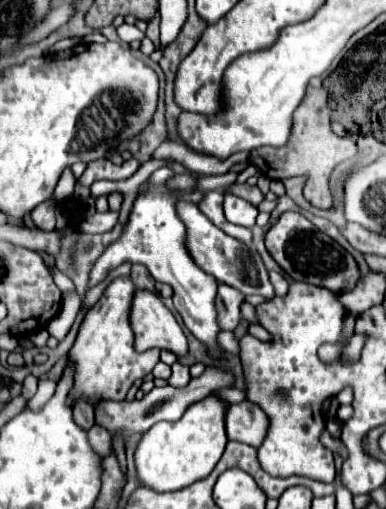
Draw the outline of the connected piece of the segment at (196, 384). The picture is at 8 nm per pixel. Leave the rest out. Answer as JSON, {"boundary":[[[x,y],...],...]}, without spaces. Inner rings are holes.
{"boundary":[[[205,369],[205,373],[201,377],[191,379],[191,383],[187,387],[183,387],[183,389],[165,385],[165,387],[153,387],[141,401],[137,401],[137,399],[131,401],[131,403],[127,403],[127,401],[121,401],[121,403],[117,403],[117,401],[101,401],[95,407],[95,423],[105,427],[111,435],[115,431],[121,431],[123,435],[127,435],[127,433],[145,433],[147,429],[151,429],[159,421],[179,421],[189,405],[193,405],[199,399],[205,399],[215,389],[227,387],[231,383],[233,383],[233,375],[223,373],[219,369]]]}

